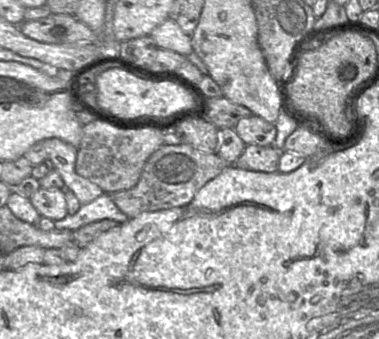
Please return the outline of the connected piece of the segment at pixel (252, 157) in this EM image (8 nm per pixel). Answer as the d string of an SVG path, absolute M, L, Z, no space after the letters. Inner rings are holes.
M246 145L234 166L243 170L274 173L278 171L281 151L273 146Z

